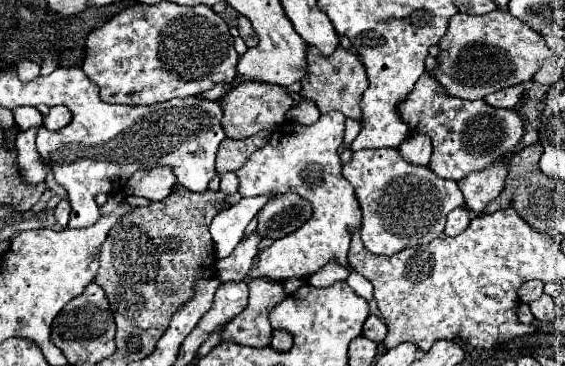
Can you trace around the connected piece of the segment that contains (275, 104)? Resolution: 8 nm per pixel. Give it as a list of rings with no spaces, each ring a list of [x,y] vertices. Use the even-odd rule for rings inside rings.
[[[242,83],[238,87],[234,87],[230,93],[226,93],[222,99],[222,129],[226,133],[226,137],[230,139],[246,139],[258,131],[272,131],[276,129],[284,119],[288,109],[294,105],[294,99],[288,95],[288,91],[284,87],[274,87],[274,85],[266,85],[266,83]]]

